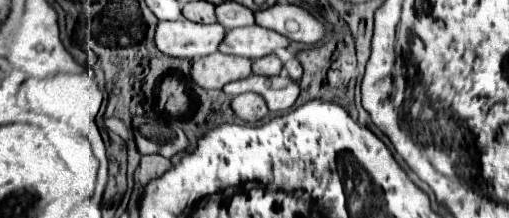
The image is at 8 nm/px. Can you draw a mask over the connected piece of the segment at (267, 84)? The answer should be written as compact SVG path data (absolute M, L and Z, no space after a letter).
M285 73L275 75L275 77L263 77L263 75L251 75L247 79L241 81L233 81L229 85L223 87L223 91L229 97L253 91L257 95L261 95L267 101L269 111L279 113L279 111L287 111L295 105L297 97L299 97L299 83L295 83L291 77L287 77Z

